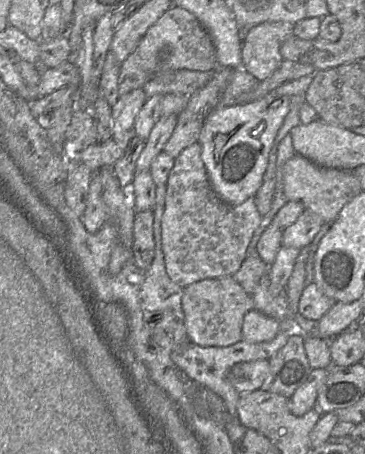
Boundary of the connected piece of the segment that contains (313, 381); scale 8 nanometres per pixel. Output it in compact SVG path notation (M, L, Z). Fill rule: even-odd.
M328 368L312 369L304 383L293 392L288 401L288 408L293 415L301 416L314 407L318 390L328 371Z

